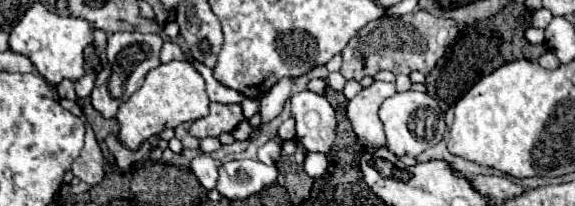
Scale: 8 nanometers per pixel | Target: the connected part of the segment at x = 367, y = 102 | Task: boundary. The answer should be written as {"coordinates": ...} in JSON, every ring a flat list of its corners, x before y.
{"coordinates":[[375,81,371,87,361,89,347,105,347,117,353,125,353,131,357,139,363,141,367,147,373,147,373,149,385,147,383,123,377,113,381,103,393,93,395,93,393,83]]}

